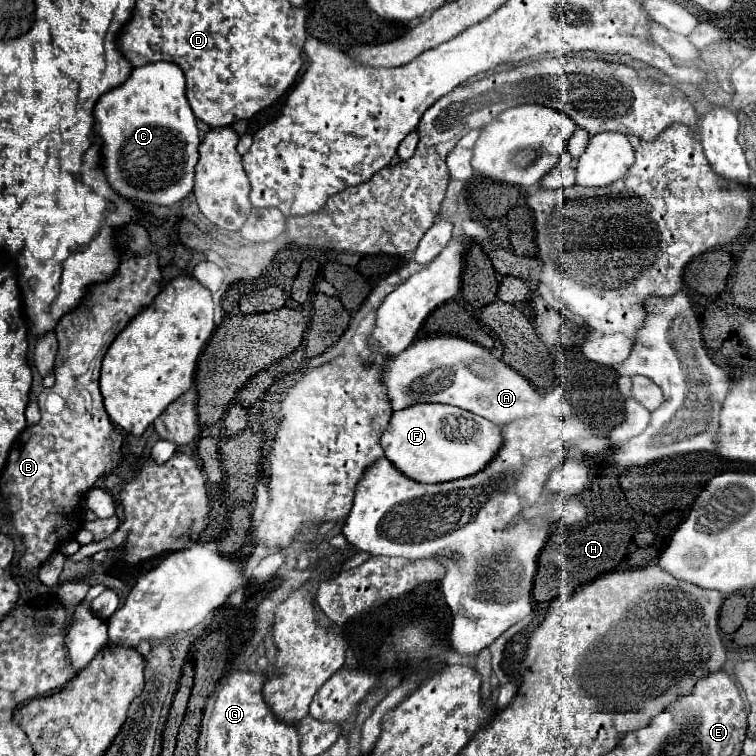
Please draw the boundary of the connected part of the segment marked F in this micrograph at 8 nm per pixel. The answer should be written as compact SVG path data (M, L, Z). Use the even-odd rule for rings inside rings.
M420 403L396 411L388 429L382 433L380 443L384 457L408 479L418 483L446 483L464 479L466 475L476 475L482 467L488 467L500 451L504 439L502 427L480 415L452 405Z

